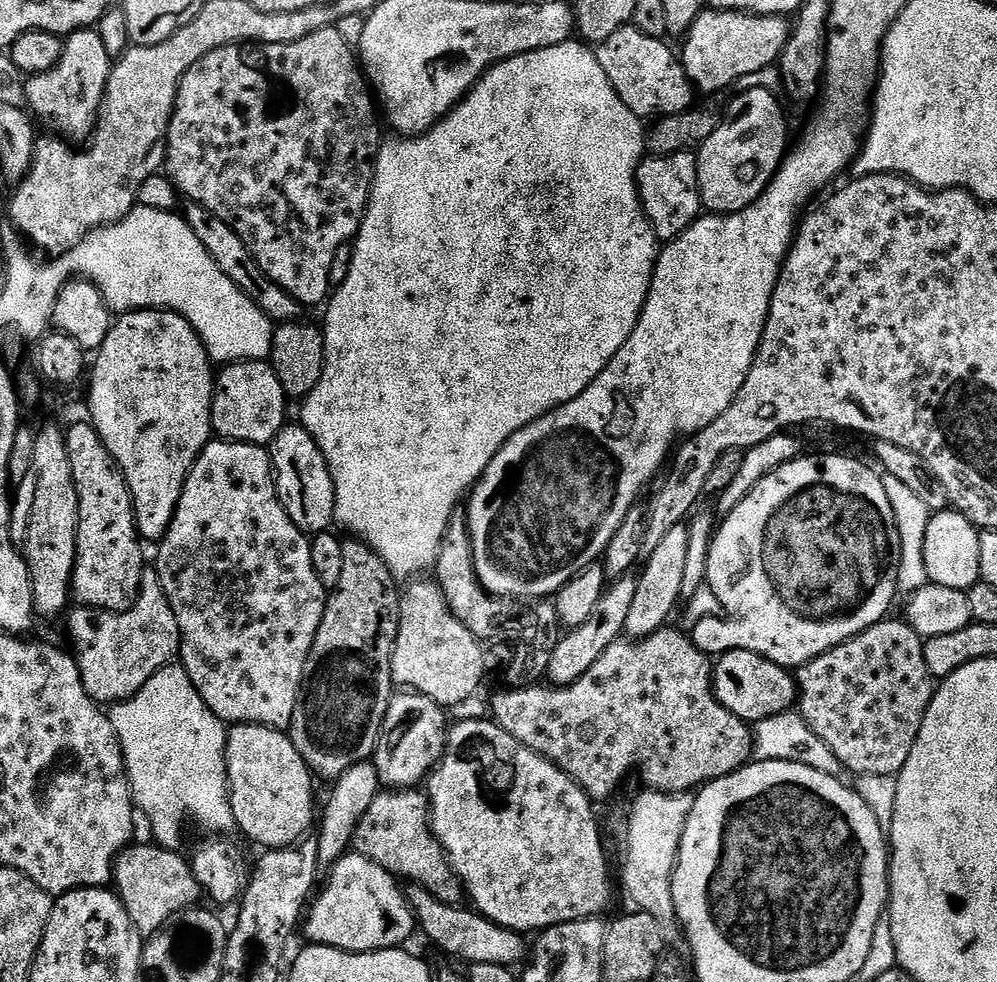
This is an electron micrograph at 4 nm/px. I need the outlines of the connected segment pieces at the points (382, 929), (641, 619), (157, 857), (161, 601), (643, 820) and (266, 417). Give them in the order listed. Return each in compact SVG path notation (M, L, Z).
M354 850L349 851L348 855L332 865L330 875L332 877L329 878L324 893L311 901L302 924L302 932L304 928L311 943L341 948L344 952L377 952L383 948L401 947L405 943L403 940L410 939L412 931L417 931L416 918L412 914L411 906L408 905L408 899L404 897L404 888L398 883L397 877L390 875L382 866L370 862L370 858L360 856Z
M669 534L655 545L652 557L644 568L644 573L636 580L634 602L630 602L630 614L626 614L624 632L632 638L652 636L669 623L676 603L682 600L682 578L686 570L687 535Z
M137 843L120 853L114 865L114 888L136 931L141 937L151 938L187 908L199 905L202 893L200 884L194 878L189 861L185 857L183 860L178 856L180 854L171 848L147 843Z
M155 574L143 577L138 599L123 612L105 612L103 608L83 606L74 608L66 616L68 632L72 635L71 651L80 667L88 696L101 706L115 706L129 700L146 686L157 670L177 659L180 651L178 622L164 596L160 578Z
M651 790L641 793L640 801L628 816L628 829L624 832L624 845L620 848L618 880L624 883L625 894L636 903L633 905L658 921L658 930L665 945L675 955L684 958L689 955L690 949L672 901L672 876L676 873L676 860L680 856L684 821L688 818L690 804L680 794Z
M245 360L239 364L230 364L219 369L218 375L214 380L212 390L212 430L219 439L231 440L237 444L258 444L261 446L271 445L272 439L284 429L286 417L284 417L284 403L286 397L282 390L282 382L278 382L278 374L272 369L271 363L262 360Z

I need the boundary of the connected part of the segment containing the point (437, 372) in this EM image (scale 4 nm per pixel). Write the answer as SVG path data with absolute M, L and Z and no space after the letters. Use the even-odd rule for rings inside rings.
M584 46L584 49L582 49L582 50L581 50L581 52L576 52L576 53L574 53L574 54L573 54L573 56L556 56L556 55L560 55L560 54L536 54L536 55L533 55L533 56L532 56L532 57L531 57L531 60L532 60L532 65L530 65L530 66L529 66L529 68L528 68L528 72L529 72L529 76L528 76L528 77L524 77L524 76L520 76L520 77L518 77L518 78L517 78L517 80L516 80L516 84L487 84L487 82L481 82L481 83L479 83L479 84L477 84L477 85L476 85L476 87L475 87L475 88L473 88L473 89L472 89L472 91L471 91L471 92L469 92L469 93L468 93L468 95L467 95L467 96L465 96L465 97L464 97L464 99L463 99L463 100L461 100L461 101L460 101L460 103L459 103L459 104L457 104L457 105L456 105L456 107L455 107L455 108L453 108L453 109L452 109L452 111L451 111L451 112L449 112L449 113L448 113L448 115L447 115L447 116L445 116L445 117L444 117L444 119L443 119L443 120L440 120L440 121L439 121L439 122L437 122L437 123L436 123L436 124L435 124L435 126L433 126L433 127L432 127L432 128L430 128L430 129L428 129L428 131L427 131L427 132L425 132L425 133L423 133L423 134L421 134L421 135L418 135L418 136L413 136L413 137L411 137L411 138L400 138L400 139L397 139L397 141L398 141L398 142L397 142L397 144L396 144L396 145L394 145L394 146L393 146L393 148L388 148L388 146L384 146L384 147L381 147L381 149L380 149L380 151L379 151L379 153L378 153L378 155L377 155L377 157L376 157L376 159L375 159L375 161L374 161L374 171L373 171L373 174L372 174L372 190L371 190L371 192L369 192L369 194L368 194L368 211L367 211L367 212L365 212L365 214L364 214L364 221L363 221L363 222L361 222L361 223L360 223L360 234L359 234L359 236L357 236L357 237L356 237L356 239L355 239L355 241L354 241L354 247L356 247L356 249L354 249L354 250L353 250L353 252L352 252L352 265L350 265L350 266L349 266L349 268L348 268L348 277L346 277L346 278L345 278L345 280L344 280L344 281L342 281L342 282L341 282L341 284L340 284L340 289L338 289L338 288L339 288L339 284L338 284L338 287L337 287L337 288L336 288L336 289L335 289L335 291L333 291L333 292L332 292L332 293L331 293L331 296L330 296L330 299L329 299L329 300L328 300L328 301L327 301L327 304L326 304L326 309L327 309L327 308L328 308L328 313L326 313L326 314L325 314L325 316L324 316L324 324L323 324L323 323L322 323L322 331L323 331L323 334L324 334L324 369L323 369L323 370L322 370L322 378L321 378L321 379L320 379L320 381L319 381L319 382L318 382L318 386L314 386L314 390L313 390L313 391L312 391L312 392L311 392L311 393L310 393L310 394L309 394L309 395L308 395L308 396L306 396L306 397L303 397L303 400L302 400L302 404L304 404L304 409L302 409L302 410L301 410L301 412L300 412L300 417L298 417L298 420L299 420L299 423L300 423L300 424L301 424L301 425L302 425L302 427L303 427L303 428L304 428L304 429L306 429L306 430L307 430L307 431L308 431L308 433L309 433L309 434L311 434L311 435L312 435L312 437L313 437L313 438L314 438L314 442L315 442L315 443L316 443L316 445L317 445L317 446L318 446L318 450L322 450L322 454L323 454L323 455L324 455L324 457L325 457L325 458L326 458L326 466L327 466L327 467L328 467L328 469L329 469L329 470L330 470L330 478L331 478L331 479L332 479L332 481L333 481L333 482L334 482L334 494L335 494L335 495L336 495L336 519L335 519L335 523L336 523L336 524L337 524L337 525L339 525L339 524L341 524L341 526L342 526L342 527L344 527L344 528L345 528L345 530L346 530L346 531L348 531L348 534L351 534L351 535L352 535L352 536L353 536L353 537L355 537L355 539L357 539L357 540L360 540L360 541L362 541L362 542L363 542L363 543L364 543L364 544L368 544L368 545L370 545L370 546L371 546L371 547L372 547L372 549L373 549L373 551L375 551L375 552L376 552L376 554L377 554L377 556L378 556L378 558L382 558L382 559L383 559L383 560L384 560L384 562L385 562L385 564L386 564L386 566L387 566L387 567L388 567L388 568L389 568L389 570L391 570L391 571L392 571L392 575L393 575L393 576L395 576L395 577L397 577L397 578L403 578L403 576L412 576L412 577L408 577L408 578L416 578L416 577L419 577L419 576L420 576L420 575L421 575L421 574L428 574L428 573L431 573L431 572L432 572L432 571L433 571L433 569L435 569L435 567L436 567L436 560L437 560L437 559L438 559L438 558L439 558L439 556L440 556L440 546L441 546L441 544L443 544L443 543L444 543L444 538L445 538L445 536L447 536L447 534L448 534L448 524L449 524L449 522L451 522L451 520L452 520L452 519L453 519L453 518L454 518L454 513L455 513L455 512L452 512L452 511L454 511L454 510L455 510L455 508L456 508L456 503L458 503L458 502L459 502L459 500L460 500L460 499L461 499L461 500L460 500L460 503L461 503L461 501L463 501L463 500L464 500L464 499L465 499L465 496L466 496L466 493L467 493L467 492L468 492L468 491L469 491L469 489L471 489L471 488L472 488L472 487L473 487L473 485L475 485L475 483L476 483L476 481L477 481L477 480L479 480L479 478L480 478L480 475L481 475L481 474L483 474L483 472L484 472L484 470L485 470L485 468L486 468L486 466L488 466L488 465L489 465L489 464L490 464L490 462L491 462L491 461L492 461L492 458L493 458L493 456L494 456L494 454L498 454L498 450L499 450L499 449L500 449L500 447L501 447L501 446L503 446L503 444L504 444L504 443L505 443L505 442L507 442L507 440L509 440L509 438L510 438L510 437L511 437L511 436L513 436L513 435L514 435L514 433L516 433L516 432L517 432L517 431L518 431L518 430L519 430L519 429L520 429L520 428L525 428L525 427L526 427L526 425L528 425L528 424L529 424L529 423L530 423L530 422L534 422L534 421L535 421L535 420L537 420L537 419L538 419L538 418L542 418L542 417L543 417L543 416L544 416L544 415L546 415L546 413L547 413L547 412L553 412L553 410L554 410L554 409L555 409L555 408L557 408L557 407L558 407L558 406L562 406L562 405L563 405L563 404L565 404L565 403L566 403L566 402L570 402L570 401L571 401L571 400L573 400L573 399L574 399L574 398L578 398L578 394L582 394L582 390L586 390L586 386L590 386L590 382L594 382L594 378L598 378L598 374L602 374L602 370L603 370L603 369L604 369L604 367L606 367L606 365L608 365L608 364L609 364L609 362L610 362L610 361L611 361L611 360L612 360L612 359L614 359L614 357L616 357L616 355L617 355L617 354L618 354L618 350L622 350L622 346L626 346L626 342L627 342L627 341L628 341L628 339L629 339L629 338L630 338L630 334L631 334L631 333L632 333L632 331L633 331L633 330L634 330L634 326L635 326L635 325L636 325L636 323L637 323L637 322L638 322L638 320L639 320L639 318L640 318L640 315L641 315L641 314L642 314L642 310L643 310L643 309L644 309L644 303L645 303L645 302L646 302L646 298L647 298L647 297L648 297L648 291L649 291L649 290L650 290L650 286L651 286L651 285L652 285L652 272L653 272L653 271L654 271L654 269L655 269L655 268L656 268L656 257L657 257L657 255L658 255L658 241L657 241L657 238L656 238L656 232L655 232L655 230L653 230L653 228L652 228L652 223L650 223L650 222L649 222L649 220L648 220L648 215L646 215L646 214L645 214L645 213L644 213L644 208L643 208L643 207L642 207L642 206L641 206L641 205L640 205L640 190L639 190L639 188L637 188L637 187L636 187L636 171L638 171L638 170L639 170L639 168L640 168L640 161L641 161L641 160L643 160L643 159L645 159L645 156L646 156L646 128L645 128L645 125L643 125L643 126L642 126L642 125L640 125L640 124L643 124L643 123L642 123L642 120L641 120L641 117L638 117L638 116L635 116L635 114L634 114L634 113L632 113L632 111L631 111L631 110L630 110L630 109L628 109L628 107L627 107L627 106L626 106L626 102L622 102L622 98L618 98L618 94L617 94L617 93L616 93L616 91L615 91L615 90L614 90L614 86L610 86L610 78L606 78L606 70L602 70L602 66L601 66L601 65L600 65L600 63L599 63L599 62L598 62L598 58L597 58L597 57L596 57L596 54L595 54L595 51L593 51L593 49L592 49L592 48L591 48L591 47L588 47L588 46Z

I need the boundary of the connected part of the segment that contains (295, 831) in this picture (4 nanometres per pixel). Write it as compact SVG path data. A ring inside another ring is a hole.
M238 724L229 731L228 744L224 749L236 828L244 831L254 843L261 844L264 850L299 845L317 823L318 804L316 808L316 796L312 793L312 771L306 766L302 754L298 754L291 735L278 728L265 728L263 724Z

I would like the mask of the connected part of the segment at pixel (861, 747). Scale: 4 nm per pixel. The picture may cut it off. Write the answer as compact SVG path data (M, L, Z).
M885 618L860 636L831 648L798 672L798 715L838 758L841 769L861 776L896 776L906 766L922 718L932 701L934 677L926 666L924 640L903 619Z

